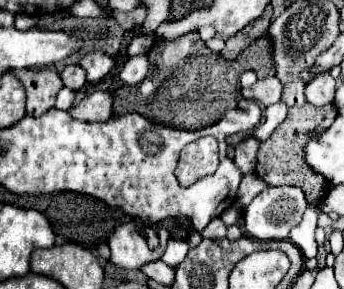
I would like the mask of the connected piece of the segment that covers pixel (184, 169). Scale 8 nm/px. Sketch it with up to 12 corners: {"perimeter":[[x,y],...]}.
{"perimeter":[[212,136],[188,144],[178,160],[180,186],[214,174],[218,142]]}

